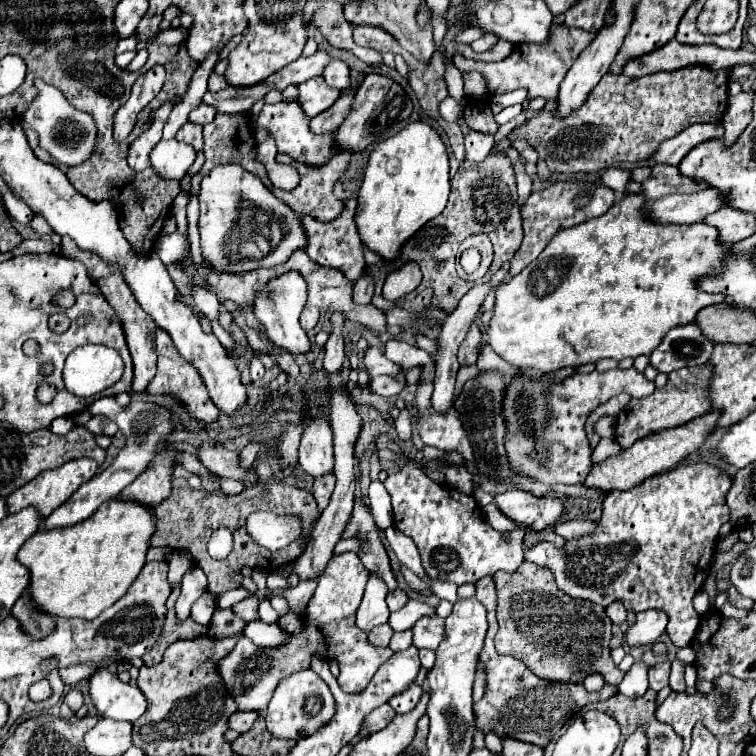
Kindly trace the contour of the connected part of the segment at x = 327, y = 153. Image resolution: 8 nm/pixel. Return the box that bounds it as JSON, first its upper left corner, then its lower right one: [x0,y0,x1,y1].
[258,100,338,168]

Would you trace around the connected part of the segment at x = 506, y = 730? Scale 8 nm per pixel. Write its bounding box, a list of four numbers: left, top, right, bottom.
[474,576,618,748]

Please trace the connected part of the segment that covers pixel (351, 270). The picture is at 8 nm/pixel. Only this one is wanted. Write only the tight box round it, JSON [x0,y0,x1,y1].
[300,194,366,282]

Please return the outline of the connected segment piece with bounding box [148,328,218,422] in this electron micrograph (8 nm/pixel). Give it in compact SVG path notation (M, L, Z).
M156 328L156 353L158 357L156 376L148 384L148 392L150 394L172 394L180 402L184 402L184 406L194 418L204 420L204 422L214 422L218 418L218 408L210 404L210 396L202 384L202 378L198 376L198 370L190 362L182 360L182 356L174 348L174 342L162 328Z

